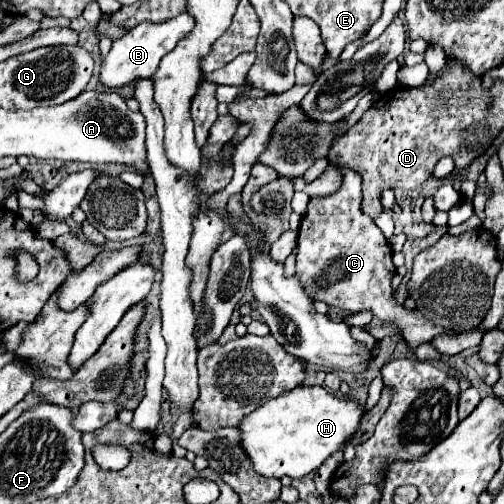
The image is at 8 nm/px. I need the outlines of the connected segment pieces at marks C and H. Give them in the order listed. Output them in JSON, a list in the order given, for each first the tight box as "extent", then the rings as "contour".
[{"extent":[292,169,481,355],"contour":[[[351,169],[343,171],[343,185],[337,193],[329,197],[311,199],[307,213],[303,215],[297,247],[292,253],[297,254],[297,275],[309,295],[313,295],[315,310],[326,314],[328,306],[339,307],[351,313],[373,311],[373,315],[385,323],[397,323],[403,331],[403,339],[409,345],[419,345],[431,341],[431,345],[441,355],[457,355],[467,347],[479,345],[481,339],[469,331],[469,335],[461,335],[461,339],[449,339],[445,335],[457,335],[455,331],[443,329],[421,315],[421,311],[407,311],[395,301],[395,291],[391,289],[391,277],[395,275],[395,267],[391,261],[391,247],[383,237],[381,229],[373,223],[369,215],[361,211],[361,177]]]},{"extent":[239,387,365,479],"contour":[[[297,387],[269,399],[251,415],[245,415],[239,423],[239,445],[259,475],[277,479],[287,475],[299,479],[319,469],[331,453],[341,449],[341,445],[359,429],[363,413],[365,409],[357,401],[335,397],[323,387]]]}]

